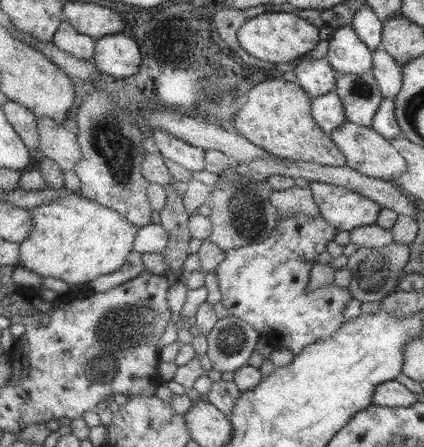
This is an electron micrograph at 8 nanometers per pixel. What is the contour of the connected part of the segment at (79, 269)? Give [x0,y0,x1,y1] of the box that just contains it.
[19,193,138,287]

